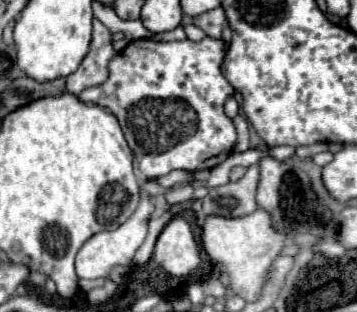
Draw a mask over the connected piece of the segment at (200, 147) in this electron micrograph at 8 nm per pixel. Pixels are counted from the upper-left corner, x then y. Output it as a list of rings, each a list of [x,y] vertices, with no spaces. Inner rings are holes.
[[[205,37],[199,43],[193,43],[189,39],[167,41],[167,43],[153,39],[131,41],[125,47],[125,51],[117,53],[109,61],[109,77],[101,85],[87,87],[77,95],[79,101],[105,107],[109,113],[117,117],[125,133],[125,139],[133,151],[135,177],[141,183],[149,179],[159,179],[175,169],[183,169],[191,173],[199,169],[213,169],[231,155],[237,141],[237,133],[233,121],[225,115],[223,105],[225,99],[235,93],[235,89],[221,73],[223,55],[225,55],[223,41],[215,41],[209,37]]]

